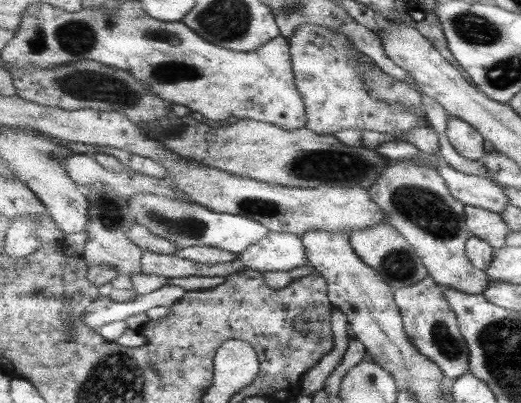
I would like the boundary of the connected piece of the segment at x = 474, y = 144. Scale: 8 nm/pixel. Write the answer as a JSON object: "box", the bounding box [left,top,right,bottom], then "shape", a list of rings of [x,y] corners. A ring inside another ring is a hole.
{"box":[447,115,485,163],"shape":[[[450,115],[447,134],[452,145],[468,159],[479,163],[485,157],[483,135],[471,123]]]}

